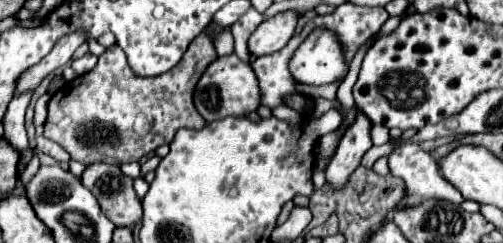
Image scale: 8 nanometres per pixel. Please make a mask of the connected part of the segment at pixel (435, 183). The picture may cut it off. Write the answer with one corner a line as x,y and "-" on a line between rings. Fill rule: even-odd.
403,144
401,148
397,148
397,150
389,156
389,168
391,168
391,174
393,174
393,176
403,178
403,182
405,182
405,196
403,196
403,200
401,200
391,212
401,210
401,208
417,206
419,202
425,202
425,200
431,200
431,198
433,198
433,200
447,200
447,202
453,202
453,204
461,204
461,202
463,202
463,196
459,194
459,190
457,190
455,186
451,186
451,184
443,178
437,160
435,160
429,152
421,150
421,148
415,146
415,144

